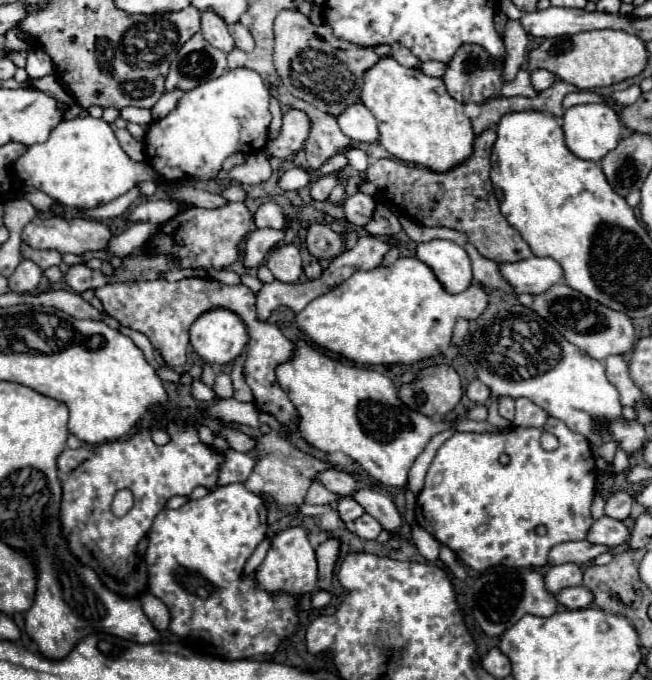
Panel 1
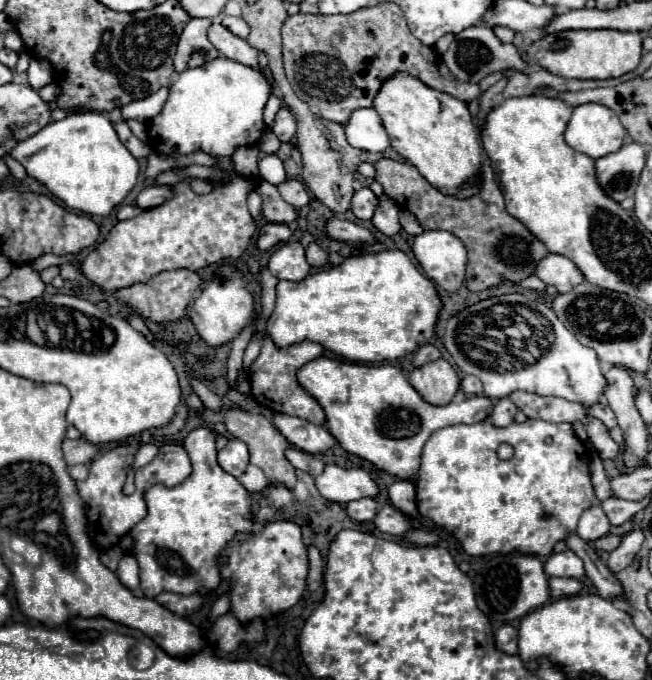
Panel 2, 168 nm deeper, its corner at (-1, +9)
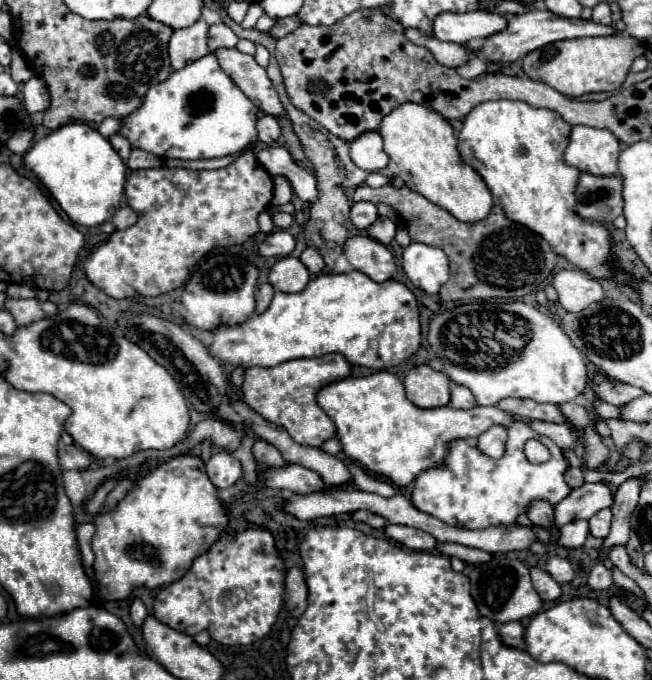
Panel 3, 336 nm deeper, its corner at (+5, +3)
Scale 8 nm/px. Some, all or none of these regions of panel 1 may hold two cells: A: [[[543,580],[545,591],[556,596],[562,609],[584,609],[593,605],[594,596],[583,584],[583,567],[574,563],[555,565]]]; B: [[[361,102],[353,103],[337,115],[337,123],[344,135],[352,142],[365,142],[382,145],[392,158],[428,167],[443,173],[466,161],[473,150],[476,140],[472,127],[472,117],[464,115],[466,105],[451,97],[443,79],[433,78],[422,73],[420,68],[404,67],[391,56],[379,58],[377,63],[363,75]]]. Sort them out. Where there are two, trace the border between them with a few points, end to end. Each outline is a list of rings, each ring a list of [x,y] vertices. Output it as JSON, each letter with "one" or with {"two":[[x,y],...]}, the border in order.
{"A":{"two":[[583,584],[567,586],[557,596]]},"B":{"two":[[361,101],[375,118],[378,132],[377,142]]}}

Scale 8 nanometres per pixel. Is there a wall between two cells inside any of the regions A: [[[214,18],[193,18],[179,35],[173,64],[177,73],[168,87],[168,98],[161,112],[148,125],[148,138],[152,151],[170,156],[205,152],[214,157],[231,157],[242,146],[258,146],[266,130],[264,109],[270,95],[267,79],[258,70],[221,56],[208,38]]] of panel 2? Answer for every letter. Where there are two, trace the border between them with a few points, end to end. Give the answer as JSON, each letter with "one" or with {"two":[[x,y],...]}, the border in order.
{"A":{"two":[[220,55],[203,65],[185,69],[177,74]]}}

